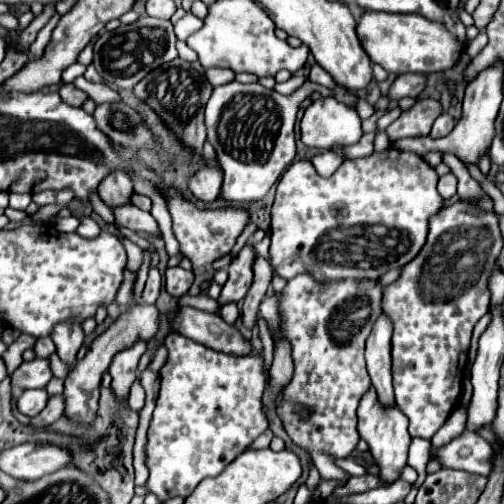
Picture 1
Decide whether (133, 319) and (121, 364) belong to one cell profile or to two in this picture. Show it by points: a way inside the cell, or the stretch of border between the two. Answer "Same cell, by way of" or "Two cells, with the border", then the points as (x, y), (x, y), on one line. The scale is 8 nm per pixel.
Two cells, with the border (108, 371), (112, 358), (118, 352), (133, 346), (134, 342), (139, 341), (139, 339), (147, 341)

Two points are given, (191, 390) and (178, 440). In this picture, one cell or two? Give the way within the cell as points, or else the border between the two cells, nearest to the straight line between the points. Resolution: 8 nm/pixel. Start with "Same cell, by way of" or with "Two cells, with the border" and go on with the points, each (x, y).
Same cell, by way of (187, 414), (194, 441)

